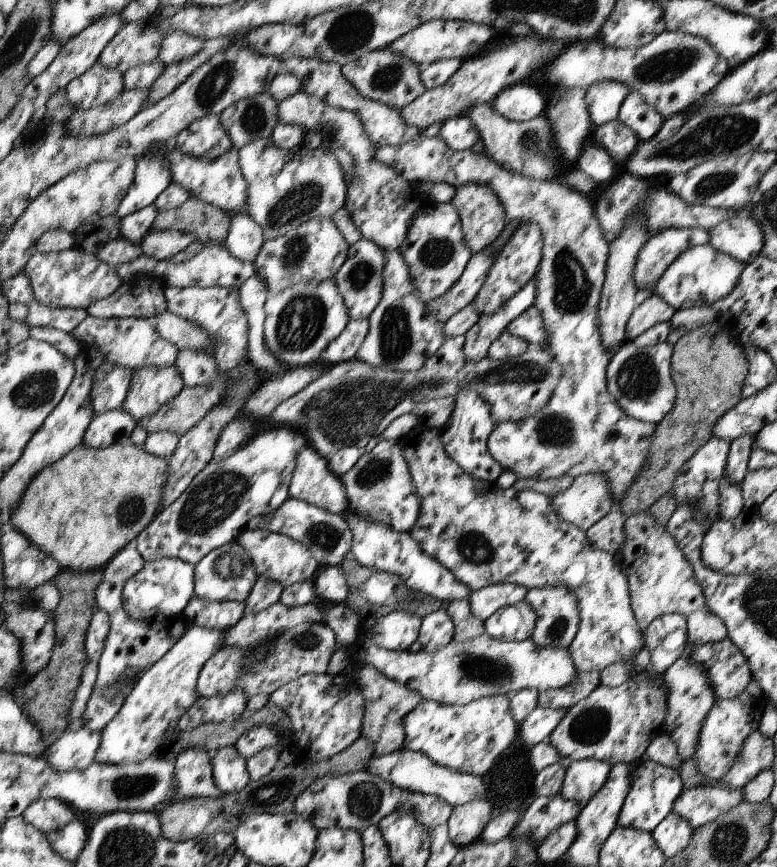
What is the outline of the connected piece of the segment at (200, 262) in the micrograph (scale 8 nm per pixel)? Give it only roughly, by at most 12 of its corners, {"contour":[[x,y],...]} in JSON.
{"contour":[[225,243],[202,246],[182,262],[140,255],[119,264],[119,277],[162,278],[168,286],[236,287],[254,263]]}

